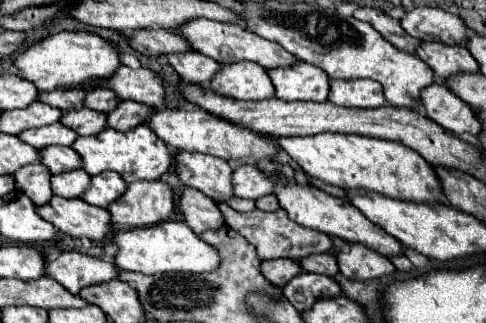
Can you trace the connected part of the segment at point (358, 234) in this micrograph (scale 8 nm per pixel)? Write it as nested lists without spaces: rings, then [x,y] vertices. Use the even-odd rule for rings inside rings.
[[[281,177],[281,185],[275,189],[275,195],[279,197],[281,207],[289,213],[293,221],[297,221],[303,227],[311,227],[317,231],[323,231],[333,237],[341,237],[349,243],[361,243],[385,257],[395,257],[395,255],[405,255],[405,245],[399,245],[397,239],[393,239],[389,233],[381,231],[381,227],[375,227],[375,223],[369,223],[361,211],[357,211],[351,203],[345,203],[339,197],[333,197],[321,189],[315,187],[301,187],[295,181],[289,181]]]

